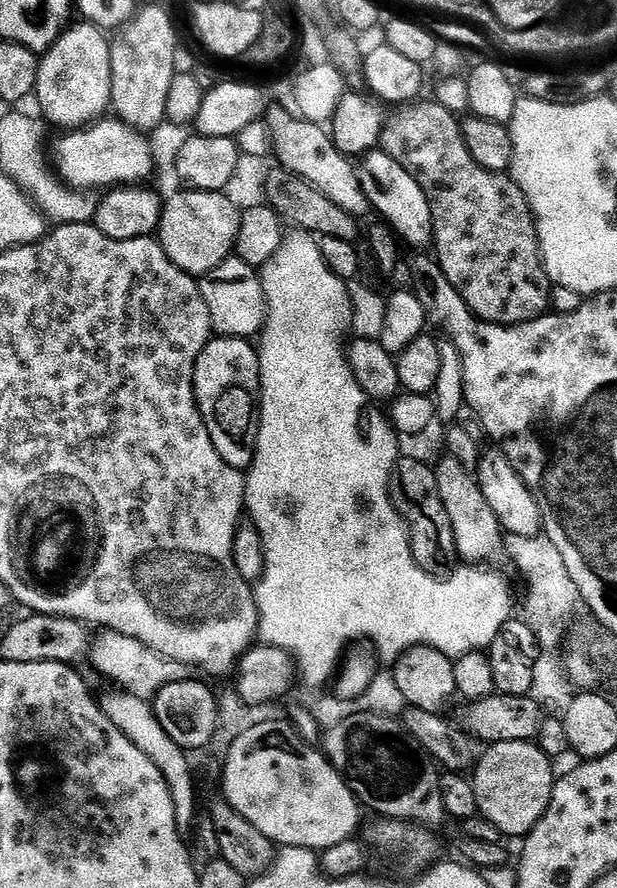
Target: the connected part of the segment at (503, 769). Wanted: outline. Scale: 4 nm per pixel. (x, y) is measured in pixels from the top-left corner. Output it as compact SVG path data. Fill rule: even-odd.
M523 740L487 745L470 776L474 798L478 798L479 815L489 820L501 837L527 836L550 806L558 779L557 773L552 773L552 764L553 761L536 742Z

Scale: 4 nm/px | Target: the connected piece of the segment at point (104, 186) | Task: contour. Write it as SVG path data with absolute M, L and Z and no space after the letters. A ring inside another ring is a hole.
M100 118L61 136L64 137L56 144L54 168L69 188L111 190L117 186L140 186L148 182L156 168L149 137L118 119Z

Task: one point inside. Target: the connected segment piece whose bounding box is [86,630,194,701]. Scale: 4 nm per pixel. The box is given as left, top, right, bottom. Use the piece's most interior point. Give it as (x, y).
(136, 669)

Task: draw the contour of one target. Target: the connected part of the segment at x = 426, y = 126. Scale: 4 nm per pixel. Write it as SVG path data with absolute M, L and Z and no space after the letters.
M435 102L420 103L409 103L385 119L379 147L422 186L422 194L430 202L436 261L462 302L488 324L529 324L549 311L550 281L544 269L544 257L540 255L536 219L532 217L526 194L522 194L511 175L491 172L474 162L470 150L466 150L457 113Z

